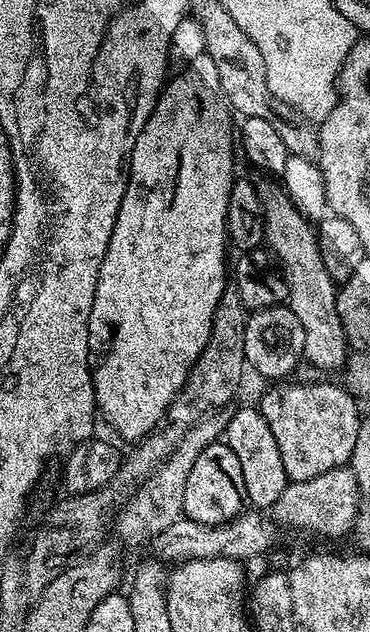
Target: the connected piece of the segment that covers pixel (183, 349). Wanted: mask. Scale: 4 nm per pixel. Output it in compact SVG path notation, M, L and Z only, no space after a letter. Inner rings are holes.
M204 53L201 56L197 56L197 60L186 63L182 67L183 70L179 75L172 77L170 81L164 85L159 101L155 103L153 112L149 116L149 120L145 124L145 128L141 132L141 136L137 136L137 144L133 144L133 152L131 153L131 169L127 171L127 187L125 188L125 196L121 200L121 208L117 212L117 224L113 224L113 236L109 240L109 248L105 252L105 260L101 260L101 272L97 276L97 292L93 292L93 312L89 312L89 347L97 348L99 346L100 354L99 359L96 357L93 362L93 369L91 371L91 379L95 385L95 404L98 413L120 434L123 438L128 438L128 443L134 444L139 439L150 434L152 430L156 429L162 423L163 419L167 417L167 409L169 404L174 400L179 392L181 392L183 385L187 382L191 369L193 368L195 361L201 356L201 352L205 348L205 344L209 340L209 332L211 331L211 325L213 324L213 312L217 308L217 300L221 300L221 292L224 288L229 285L229 258L227 262L227 250L229 251L229 239L227 236L227 209L229 208L229 196L231 195L231 189L235 183L237 177L237 171L235 171L235 154L237 158L237 138L233 133L233 126L231 130L231 117L233 117L233 111L231 109L231 103L228 102L225 92L223 91L224 82L221 80L221 72L217 68L214 57L208 53Z

